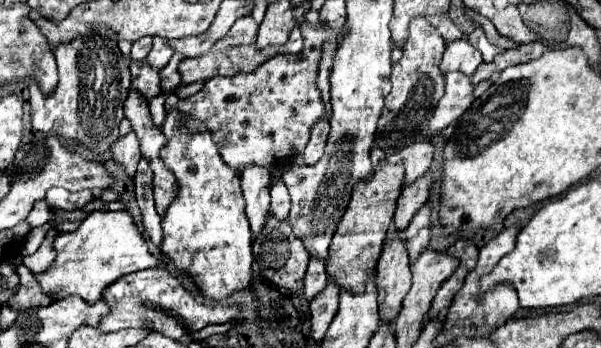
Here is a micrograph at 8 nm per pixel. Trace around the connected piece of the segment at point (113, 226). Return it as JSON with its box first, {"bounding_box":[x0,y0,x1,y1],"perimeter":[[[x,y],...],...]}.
{"bounding_box":[37,211,161,303],"perimeter":[[[127,211],[89,213],[75,231],[61,233],[61,237],[55,239],[55,251],[57,259],[45,273],[37,275],[43,291],[53,293],[55,297],[79,295],[87,303],[101,299],[101,293],[119,277],[161,265],[161,261],[147,249],[145,237]]]}

